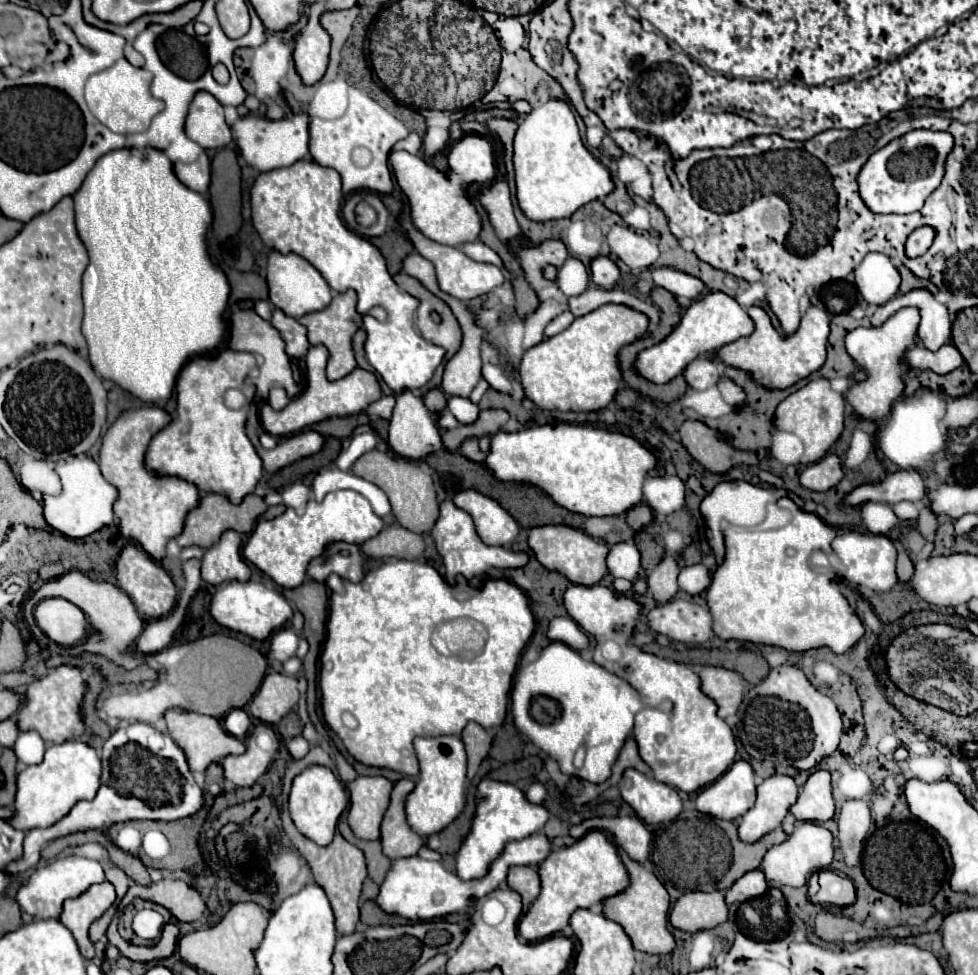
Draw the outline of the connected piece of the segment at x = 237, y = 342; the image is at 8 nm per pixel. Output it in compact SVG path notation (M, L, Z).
M237 309L231 313L231 333L229 333L229 347L233 351L249 351L257 357L259 363L259 379L257 379L257 391L269 391L279 383L285 389L299 389L297 381L293 379L293 369L291 369L291 359L285 353L285 343L279 337L279 331L271 327L271 323L263 321L255 311L243 311Z

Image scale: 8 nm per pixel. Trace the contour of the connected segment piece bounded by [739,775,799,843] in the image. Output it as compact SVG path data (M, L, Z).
M773 775L757 787L755 805L741 817L739 839L745 843L759 841L765 833L777 829L789 807L797 801L799 787L791 777Z

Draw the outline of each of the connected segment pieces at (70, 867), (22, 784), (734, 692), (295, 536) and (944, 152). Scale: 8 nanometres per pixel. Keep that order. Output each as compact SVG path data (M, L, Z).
M69 855L69 857L59 857L57 861L35 869L29 879L25 881L25 885L19 887L17 891L17 903L23 911L27 911L29 915L37 917L37 919L51 919L51 917L59 917L61 913L61 905L65 899L71 897L79 897L83 891L87 891L95 881L103 881L103 869L97 861L93 859L85 859L85 857L77 857L77 855Z
M65 741L59 745L51 745L45 753L45 761L41 765L31 765L17 775L17 795L15 795L15 811L11 819L11 827L21 831L31 831L35 827L51 827L77 801L91 801L97 795L101 777L101 759L97 751L83 741Z
M705 667L701 673L701 691L717 703L721 719L735 715L743 699L743 679L739 673L723 667Z
M333 491L331 495L325 495L321 503L309 499L303 515L297 515L289 507L283 515L271 521L259 521L247 545L243 547L243 555L249 563L267 573L277 585L293 589L305 581L309 561L321 555L329 543L345 541L361 545L367 539L375 537L383 529L383 525L383 519L373 513L363 495L359 495L357 491Z
M909 131L875 151L857 175L859 195L873 213L913 213L939 187L943 163L953 147L953 137L943 131Z

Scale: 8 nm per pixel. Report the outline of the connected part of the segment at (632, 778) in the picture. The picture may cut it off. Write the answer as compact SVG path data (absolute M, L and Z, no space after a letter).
M635 769L623 771L619 791L621 797L633 807L637 817L649 825L671 821L681 811L681 797L673 787Z

